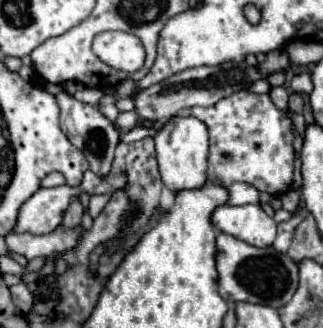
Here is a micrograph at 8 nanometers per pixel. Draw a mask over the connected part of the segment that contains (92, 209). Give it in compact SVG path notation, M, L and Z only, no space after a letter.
M103 194L103 196L93 196L91 200L89 200L89 214L91 214L91 218L97 218L99 216L99 212L105 208L105 204L109 202L109 196L107 194Z

